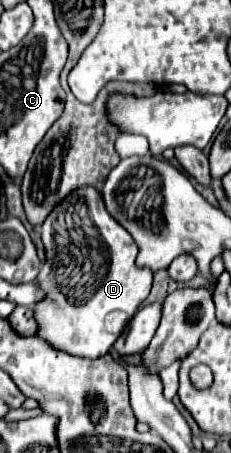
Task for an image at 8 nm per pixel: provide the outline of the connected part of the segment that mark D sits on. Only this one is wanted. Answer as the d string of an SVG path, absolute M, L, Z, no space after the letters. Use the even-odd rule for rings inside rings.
M77 189L71 193L41 225L45 261L37 275L37 287L45 297L33 307L37 337L69 355L99 359L109 353L121 331L111 333L105 327L109 313L121 311L129 319L147 299L153 273L137 269L137 245L109 213L95 189Z

